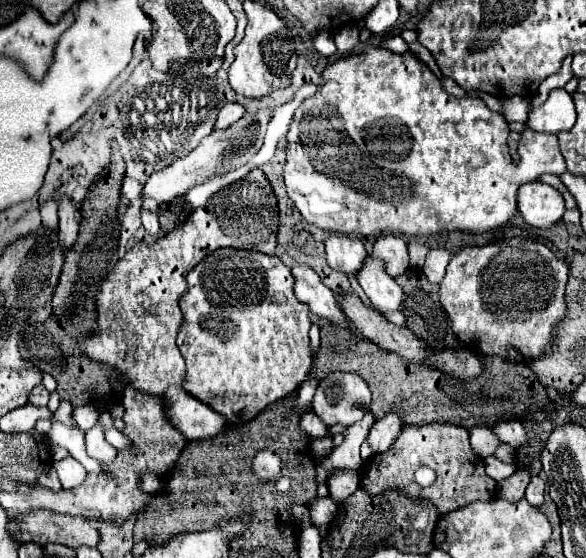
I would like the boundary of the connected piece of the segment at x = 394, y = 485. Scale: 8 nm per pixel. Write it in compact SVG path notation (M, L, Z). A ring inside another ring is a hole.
M448 423L406 425L400 439L386 453L378 453L364 463L364 475L360 483L370 495L378 495L386 489L400 489L406 491L412 499L428 497L438 507L440 515L446 515L474 501L492 501L498 495L498 483L486 475L484 459L470 449L468 431L464 427ZM422 465L438 473L436 481L430 487L420 487L414 481L414 471Z

